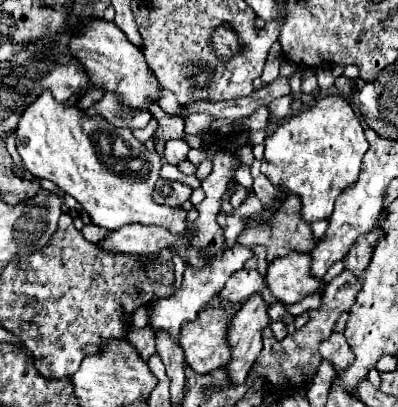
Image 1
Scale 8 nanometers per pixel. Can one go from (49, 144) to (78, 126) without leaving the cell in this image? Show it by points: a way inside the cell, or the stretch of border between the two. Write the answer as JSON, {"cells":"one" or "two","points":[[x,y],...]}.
{"cells":"one","points":[[64,127]]}

